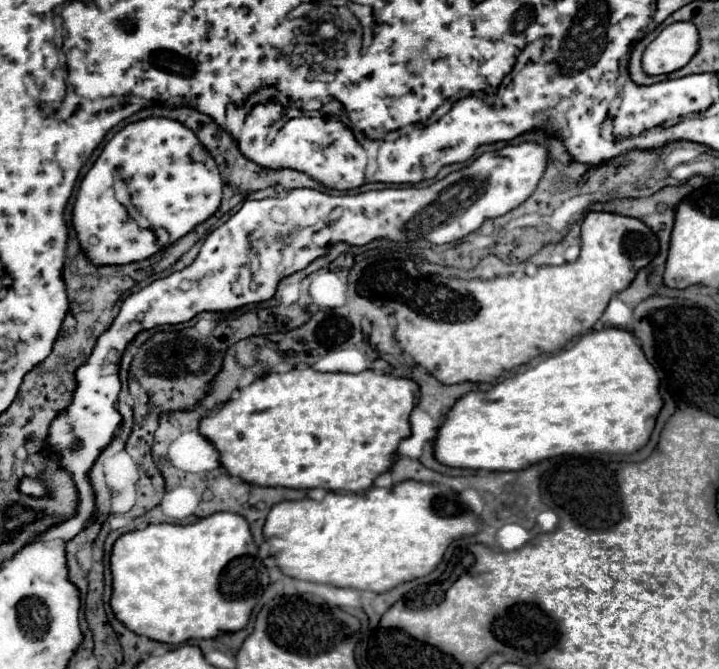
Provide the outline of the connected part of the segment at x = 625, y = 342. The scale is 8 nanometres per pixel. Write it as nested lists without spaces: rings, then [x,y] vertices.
[[[608,327],[584,333],[570,349],[552,355],[536,367],[518,371],[490,391],[472,391],[460,397],[438,429],[434,451],[444,465],[488,471],[520,471],[554,455],[630,455],[650,441],[662,405],[658,373],[648,363],[638,339],[630,331]]]

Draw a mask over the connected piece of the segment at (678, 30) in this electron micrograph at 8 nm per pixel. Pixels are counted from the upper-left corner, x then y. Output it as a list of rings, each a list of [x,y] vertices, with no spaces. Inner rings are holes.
[[[672,23],[646,47],[642,69],[646,75],[668,75],[682,69],[698,51],[698,31],[692,23]]]

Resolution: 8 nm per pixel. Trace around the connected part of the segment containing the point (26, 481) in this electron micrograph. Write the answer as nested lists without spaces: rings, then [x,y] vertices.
[[[36,475],[25,476],[22,479],[22,483],[20,483],[20,491],[28,493],[28,495],[34,495],[34,497],[46,495],[46,487],[44,487],[44,483]]]

